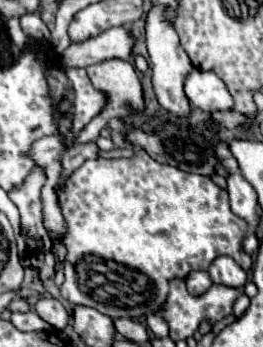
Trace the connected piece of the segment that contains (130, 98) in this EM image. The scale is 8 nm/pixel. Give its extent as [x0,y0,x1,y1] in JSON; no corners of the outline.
[76,58,144,144]

